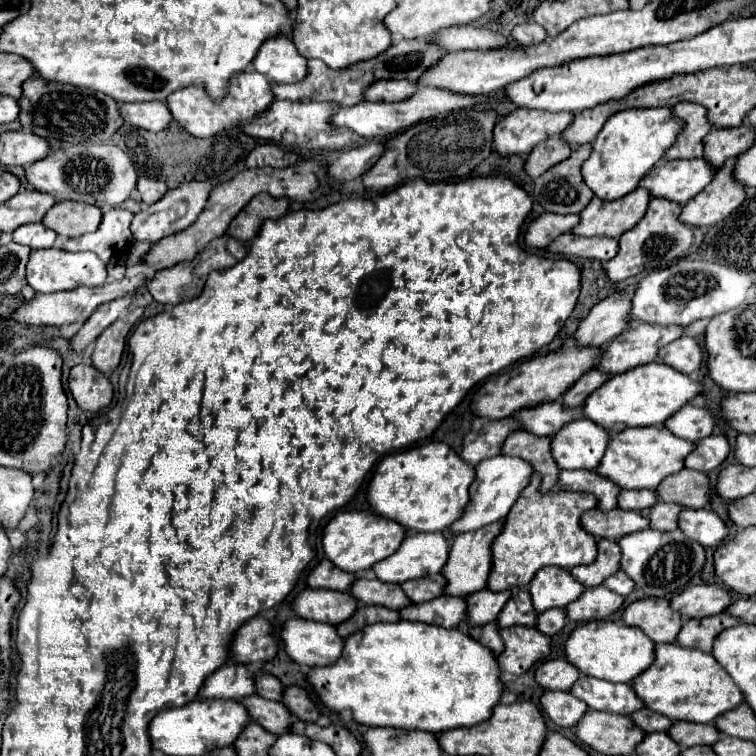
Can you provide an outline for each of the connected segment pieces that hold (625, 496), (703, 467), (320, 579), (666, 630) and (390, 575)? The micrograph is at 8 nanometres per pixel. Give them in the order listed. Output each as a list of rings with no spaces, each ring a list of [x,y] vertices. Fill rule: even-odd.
[[[624,490],[622,496],[618,498],[618,508],[622,510],[644,510],[650,508],[658,502],[656,490],[642,490],[642,492],[630,492]]]
[[[712,434],[706,440],[696,442],[698,448],[686,458],[686,468],[710,472],[718,468],[730,454],[730,444],[724,434]]]
[[[322,560],[310,574],[308,586],[312,588],[328,588],[328,590],[348,590],[356,576],[352,572],[344,572],[336,568],[330,560]]]
[[[644,598],[630,604],[622,614],[624,624],[642,628],[654,642],[674,642],[680,628],[682,616],[672,610],[666,598]]]
[[[412,532],[402,546],[386,560],[374,564],[374,572],[382,582],[406,582],[438,574],[450,554],[450,544],[442,532]]]

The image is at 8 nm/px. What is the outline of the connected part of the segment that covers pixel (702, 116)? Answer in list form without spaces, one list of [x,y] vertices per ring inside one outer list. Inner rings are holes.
[[[676,104],[672,114],[684,122],[676,142],[666,150],[666,160],[688,160],[702,158],[702,138],[712,130],[706,122],[706,110],[700,104]]]

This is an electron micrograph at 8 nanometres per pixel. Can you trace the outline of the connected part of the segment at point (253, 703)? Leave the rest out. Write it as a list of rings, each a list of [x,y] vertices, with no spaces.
[[[258,694],[246,696],[242,698],[242,704],[248,708],[250,718],[260,724],[262,728],[266,728],[272,734],[288,734],[290,726],[292,726],[292,714],[290,710],[282,704],[282,702],[274,702],[274,700],[266,700]]]

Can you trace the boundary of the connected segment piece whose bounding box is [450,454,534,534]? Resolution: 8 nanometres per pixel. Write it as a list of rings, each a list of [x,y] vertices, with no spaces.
[[[498,454],[498,456],[492,456],[490,460],[482,460],[476,466],[476,480],[470,486],[472,500],[466,506],[466,512],[450,526],[450,530],[454,534],[466,532],[466,530],[478,530],[486,524],[492,524],[492,522],[508,516],[508,512],[510,512],[512,504],[518,500],[520,492],[530,484],[532,472],[534,472],[532,464],[524,458],[518,458],[518,456]]]

